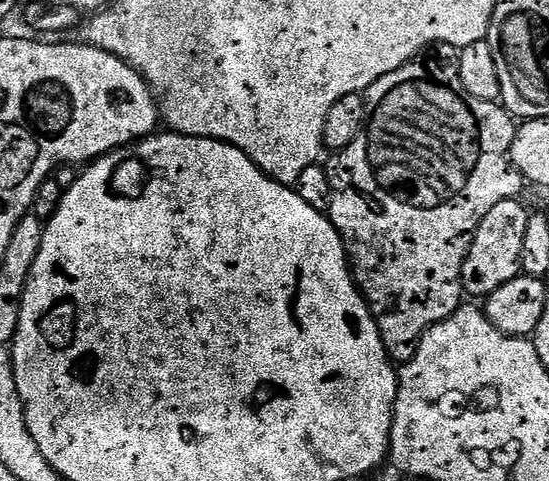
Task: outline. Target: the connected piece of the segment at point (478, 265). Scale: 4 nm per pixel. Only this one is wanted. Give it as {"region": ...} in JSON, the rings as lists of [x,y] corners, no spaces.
{"region":[[[518,198],[501,201],[485,213],[485,221],[471,236],[471,248],[463,266],[463,289],[468,296],[492,295],[501,285],[513,281],[521,274],[521,245],[525,245],[525,229],[529,229],[531,215],[519,204]]]}

